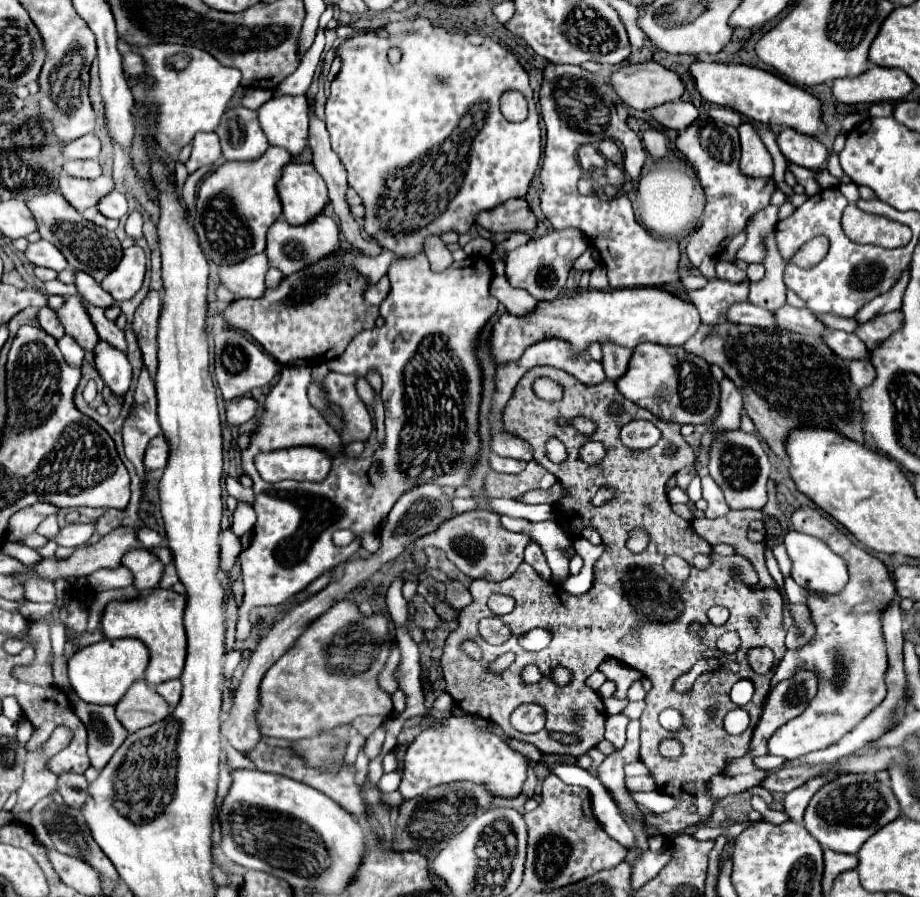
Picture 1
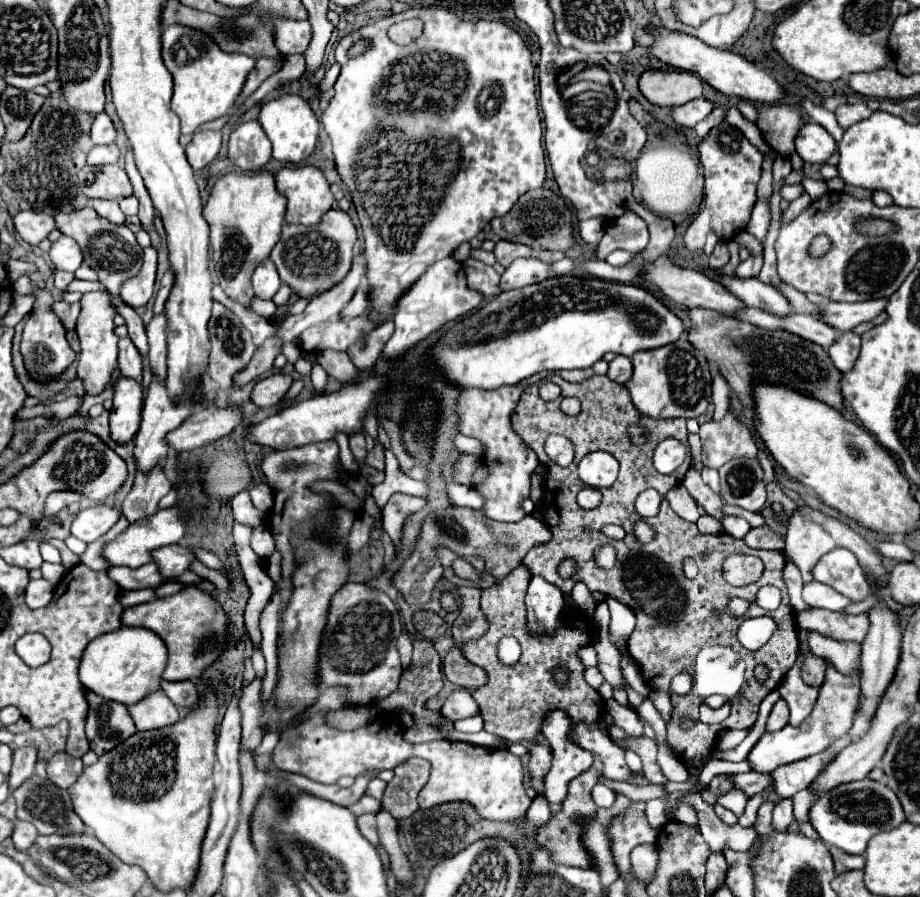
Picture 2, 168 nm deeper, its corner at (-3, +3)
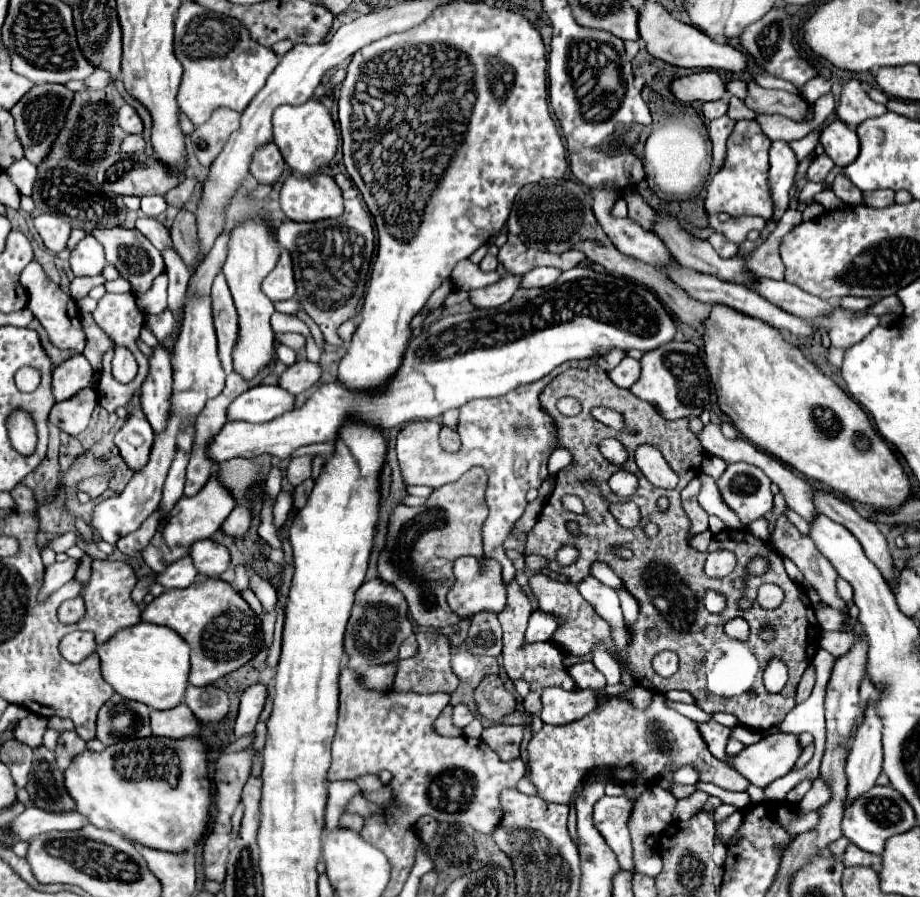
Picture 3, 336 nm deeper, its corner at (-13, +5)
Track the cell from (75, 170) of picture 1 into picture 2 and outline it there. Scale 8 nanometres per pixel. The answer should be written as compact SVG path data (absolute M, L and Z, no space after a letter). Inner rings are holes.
M105 145L105 147L93 147L87 155L87 165L113 165L119 157L117 145Z

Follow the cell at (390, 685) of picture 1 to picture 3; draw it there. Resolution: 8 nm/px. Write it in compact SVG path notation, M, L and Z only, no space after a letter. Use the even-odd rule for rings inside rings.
M409 635L401 647L399 647L399 657L405 659L405 657L411 657L413 653L417 653L417 641L415 641L415 635Z

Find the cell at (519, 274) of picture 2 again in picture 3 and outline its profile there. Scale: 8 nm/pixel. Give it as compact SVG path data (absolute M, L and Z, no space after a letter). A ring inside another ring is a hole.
M507 275L507 277L503 277L501 281L489 285L489 287L471 291L471 293L469 293L469 303L471 303L475 309L501 307L501 305L507 303L507 301L513 297L513 293L517 291L519 279L521 279L521 277Z

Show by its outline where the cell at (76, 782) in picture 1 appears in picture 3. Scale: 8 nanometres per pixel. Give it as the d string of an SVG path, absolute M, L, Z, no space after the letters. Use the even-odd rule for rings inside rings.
M61 731L55 747L55 759L61 771L65 771L65 767L71 763L71 757L81 753L83 749L85 749L85 741L75 731Z

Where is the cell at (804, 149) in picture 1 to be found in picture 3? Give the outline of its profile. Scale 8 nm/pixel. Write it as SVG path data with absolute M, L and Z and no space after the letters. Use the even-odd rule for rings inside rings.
M833 121L823 133L821 143L825 147L825 153L835 161L839 167L847 167L853 163L859 155L859 137L853 129L849 129L843 121Z

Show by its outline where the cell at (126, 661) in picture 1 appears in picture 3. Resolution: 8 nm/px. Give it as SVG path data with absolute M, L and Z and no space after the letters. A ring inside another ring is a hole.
M141 621L137 627L119 631L105 647L97 647L103 679L125 699L141 701L151 709L177 707L189 685L189 645L169 627Z

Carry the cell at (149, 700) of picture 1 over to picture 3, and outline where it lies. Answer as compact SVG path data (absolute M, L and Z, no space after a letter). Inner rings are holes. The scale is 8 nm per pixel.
M185 703L169 709L169 711L151 711L151 729L157 737L169 739L187 739L199 735L199 721L189 711Z

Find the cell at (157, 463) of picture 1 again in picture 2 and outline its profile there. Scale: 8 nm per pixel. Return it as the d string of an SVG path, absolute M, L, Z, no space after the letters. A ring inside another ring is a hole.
M239 407L235 409L195 409L187 421L183 421L177 429L169 431L165 443L169 449L179 453L203 447L227 433L241 423L243 413Z

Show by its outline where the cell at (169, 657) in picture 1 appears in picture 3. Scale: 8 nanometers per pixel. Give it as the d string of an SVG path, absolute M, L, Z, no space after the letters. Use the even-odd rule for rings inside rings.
M221 579L193 583L187 589L167 589L143 609L141 619L153 625L171 627L191 645L189 681L197 687L211 685L227 673L237 671L263 647L261 619L253 613L241 593Z

